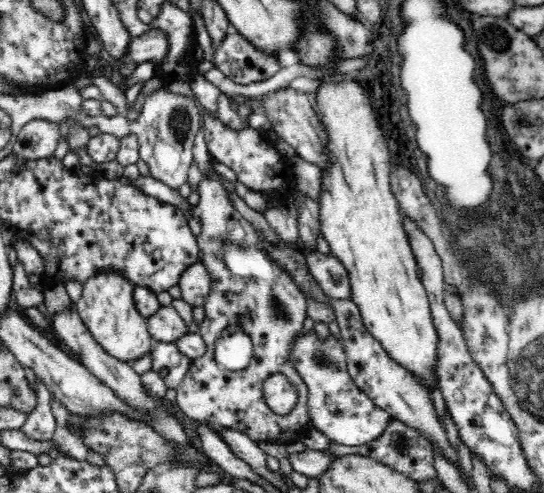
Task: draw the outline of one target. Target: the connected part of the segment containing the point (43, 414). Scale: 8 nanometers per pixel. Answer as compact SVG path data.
M36 373L33 375L32 382L37 395L37 406L27 416L27 420L25 420L20 429L31 439L50 441L56 426L55 417L51 412L49 403L51 391Z

